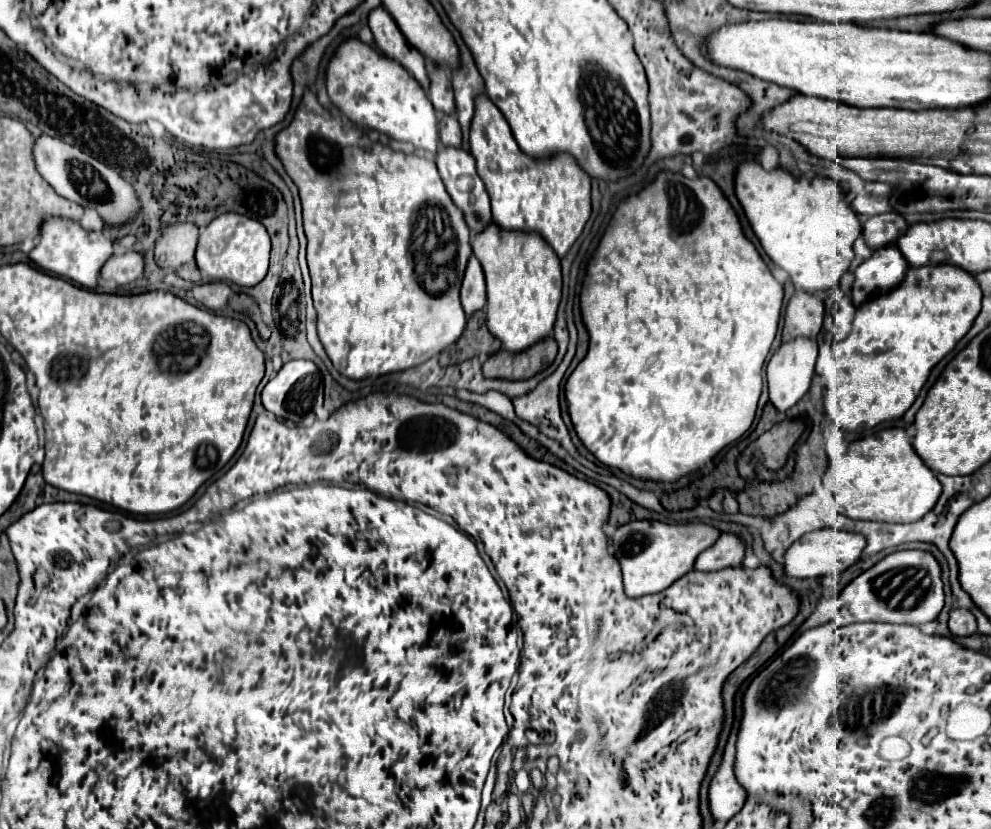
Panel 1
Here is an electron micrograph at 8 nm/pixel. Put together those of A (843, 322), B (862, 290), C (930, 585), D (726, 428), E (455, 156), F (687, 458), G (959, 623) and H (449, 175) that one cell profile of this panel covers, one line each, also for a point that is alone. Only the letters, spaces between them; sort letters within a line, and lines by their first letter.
A
B
C
D F
E H
G

